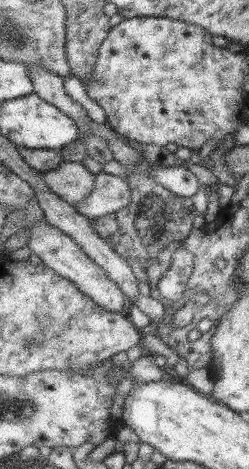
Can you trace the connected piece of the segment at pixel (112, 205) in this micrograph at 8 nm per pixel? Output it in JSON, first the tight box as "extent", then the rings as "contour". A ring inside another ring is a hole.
{"extent":[72,173,131,218],"contour":[[[104,173],[94,174],[94,186],[90,194],[72,205],[84,217],[99,218],[116,212],[131,201],[131,188],[121,178]]]}

